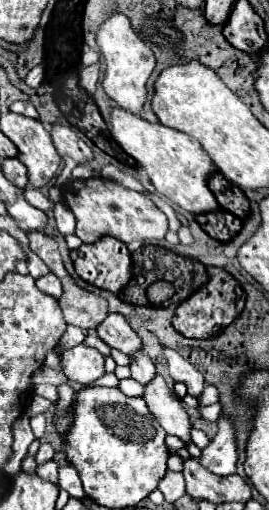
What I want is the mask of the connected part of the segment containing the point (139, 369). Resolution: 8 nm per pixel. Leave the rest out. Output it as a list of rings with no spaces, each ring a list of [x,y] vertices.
[[[137,350],[135,354],[131,354],[129,370],[131,370],[131,378],[135,378],[141,384],[155,376],[155,366],[153,366],[151,358],[143,350]]]

